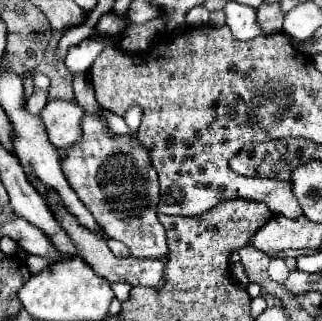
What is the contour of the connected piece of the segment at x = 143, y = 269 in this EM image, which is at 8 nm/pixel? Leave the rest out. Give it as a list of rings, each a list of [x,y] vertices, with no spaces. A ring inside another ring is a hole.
[[[59,209],[55,215],[57,215],[57,221],[61,223],[61,227],[67,231],[67,235],[73,239],[75,247],[79,249],[79,257],[83,257],[93,267],[93,271],[99,273],[101,277],[105,277],[109,283],[129,283],[131,287],[135,287],[135,285],[161,287],[163,285],[163,261],[159,261],[159,259],[135,259],[135,257],[127,257],[127,259],[113,257],[113,253],[107,247],[107,241],[101,239],[99,235],[93,235],[85,227],[81,227],[73,215],[67,215],[65,209]]]

